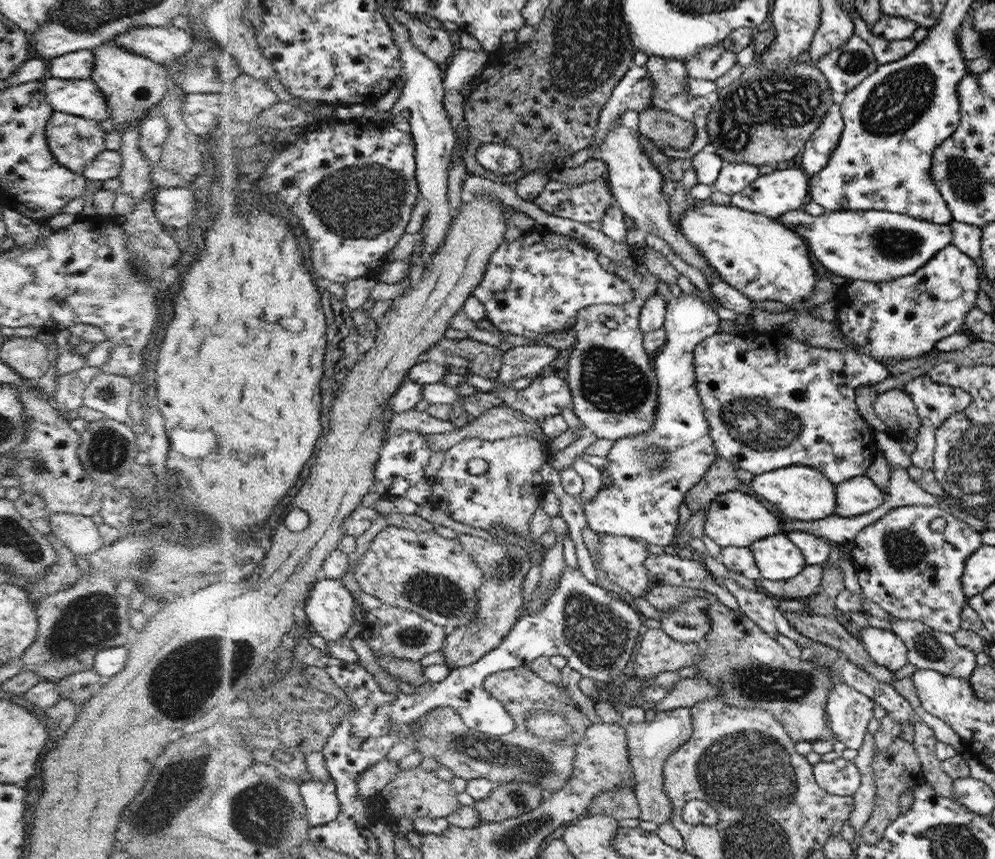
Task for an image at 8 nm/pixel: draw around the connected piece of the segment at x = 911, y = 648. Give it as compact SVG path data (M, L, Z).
M894 617L892 630L908 646L908 662L916 668L934 670L940 673L950 674L950 676L968 679L977 667L976 655L972 650L960 646L961 637L946 634L934 630L921 622L915 620L902 620Z

